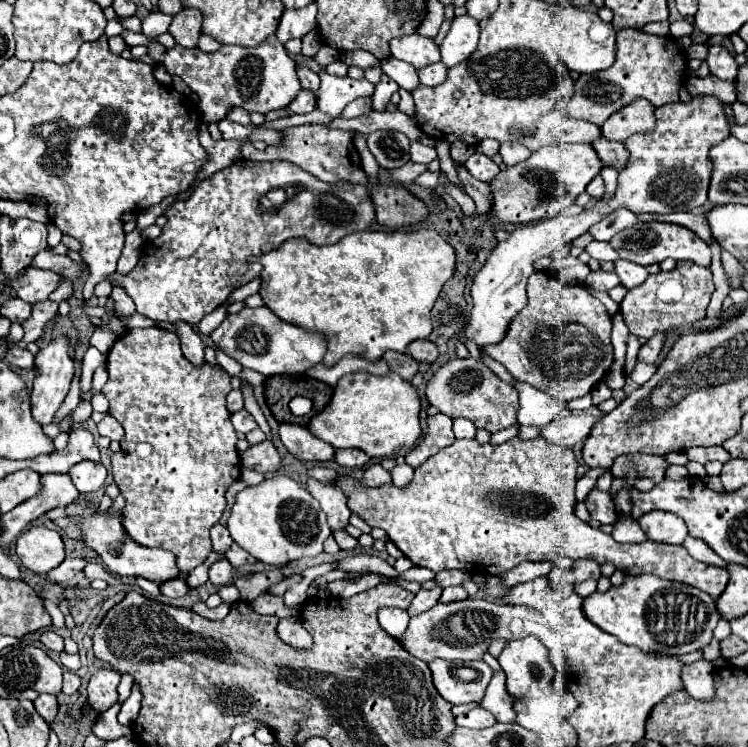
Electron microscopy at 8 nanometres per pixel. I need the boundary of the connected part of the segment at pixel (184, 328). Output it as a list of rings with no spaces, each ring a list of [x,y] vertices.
[[[175,321],[173,323],[175,325],[175,333],[177,333],[177,337],[179,337],[179,341],[181,341],[181,349],[183,349],[183,353],[193,361],[193,365],[201,365],[205,359],[203,359],[203,349],[205,349],[205,345],[203,345],[203,341],[201,341],[201,337],[199,337],[199,333],[193,329],[193,325],[189,325],[187,321]]]

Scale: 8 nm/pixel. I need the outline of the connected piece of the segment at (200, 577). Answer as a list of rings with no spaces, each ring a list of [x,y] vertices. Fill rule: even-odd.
[[[205,563],[199,565],[195,571],[191,571],[191,573],[187,575],[187,581],[191,581],[191,585],[195,585],[195,587],[207,583],[207,579],[209,579],[209,567],[207,567]]]

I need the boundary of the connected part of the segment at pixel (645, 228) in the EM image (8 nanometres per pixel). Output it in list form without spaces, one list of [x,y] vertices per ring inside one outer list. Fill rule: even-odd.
[[[637,223],[629,229],[619,231],[617,235],[613,235],[613,239],[609,241],[615,251],[619,253],[621,259],[627,261],[635,261],[639,265],[651,265],[651,263],[661,263],[663,259],[671,257],[675,261],[693,261],[697,265],[709,265],[711,263],[711,249],[709,245],[697,237],[691,229],[683,227],[683,225],[675,225],[675,223]]]

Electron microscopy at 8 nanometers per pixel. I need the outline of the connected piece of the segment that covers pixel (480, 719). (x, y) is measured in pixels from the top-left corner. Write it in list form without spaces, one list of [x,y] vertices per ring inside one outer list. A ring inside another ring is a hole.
[[[477,707],[477,709],[473,709],[473,711],[457,717],[457,725],[459,727],[471,727],[471,729],[485,729],[485,727],[491,727],[495,723],[497,721],[495,721],[493,713],[485,711],[483,707]]]

